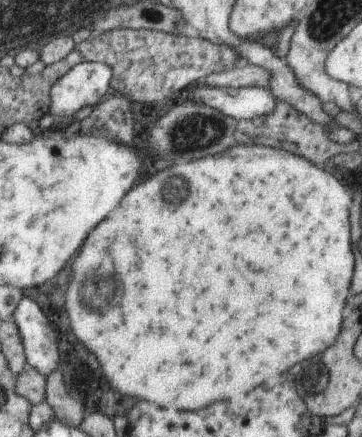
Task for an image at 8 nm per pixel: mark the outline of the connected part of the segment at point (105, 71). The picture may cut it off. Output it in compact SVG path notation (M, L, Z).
M83 62L70 73L64 74L52 87L49 114L53 117L68 118L84 106L95 107L110 88L110 72L107 64Z

